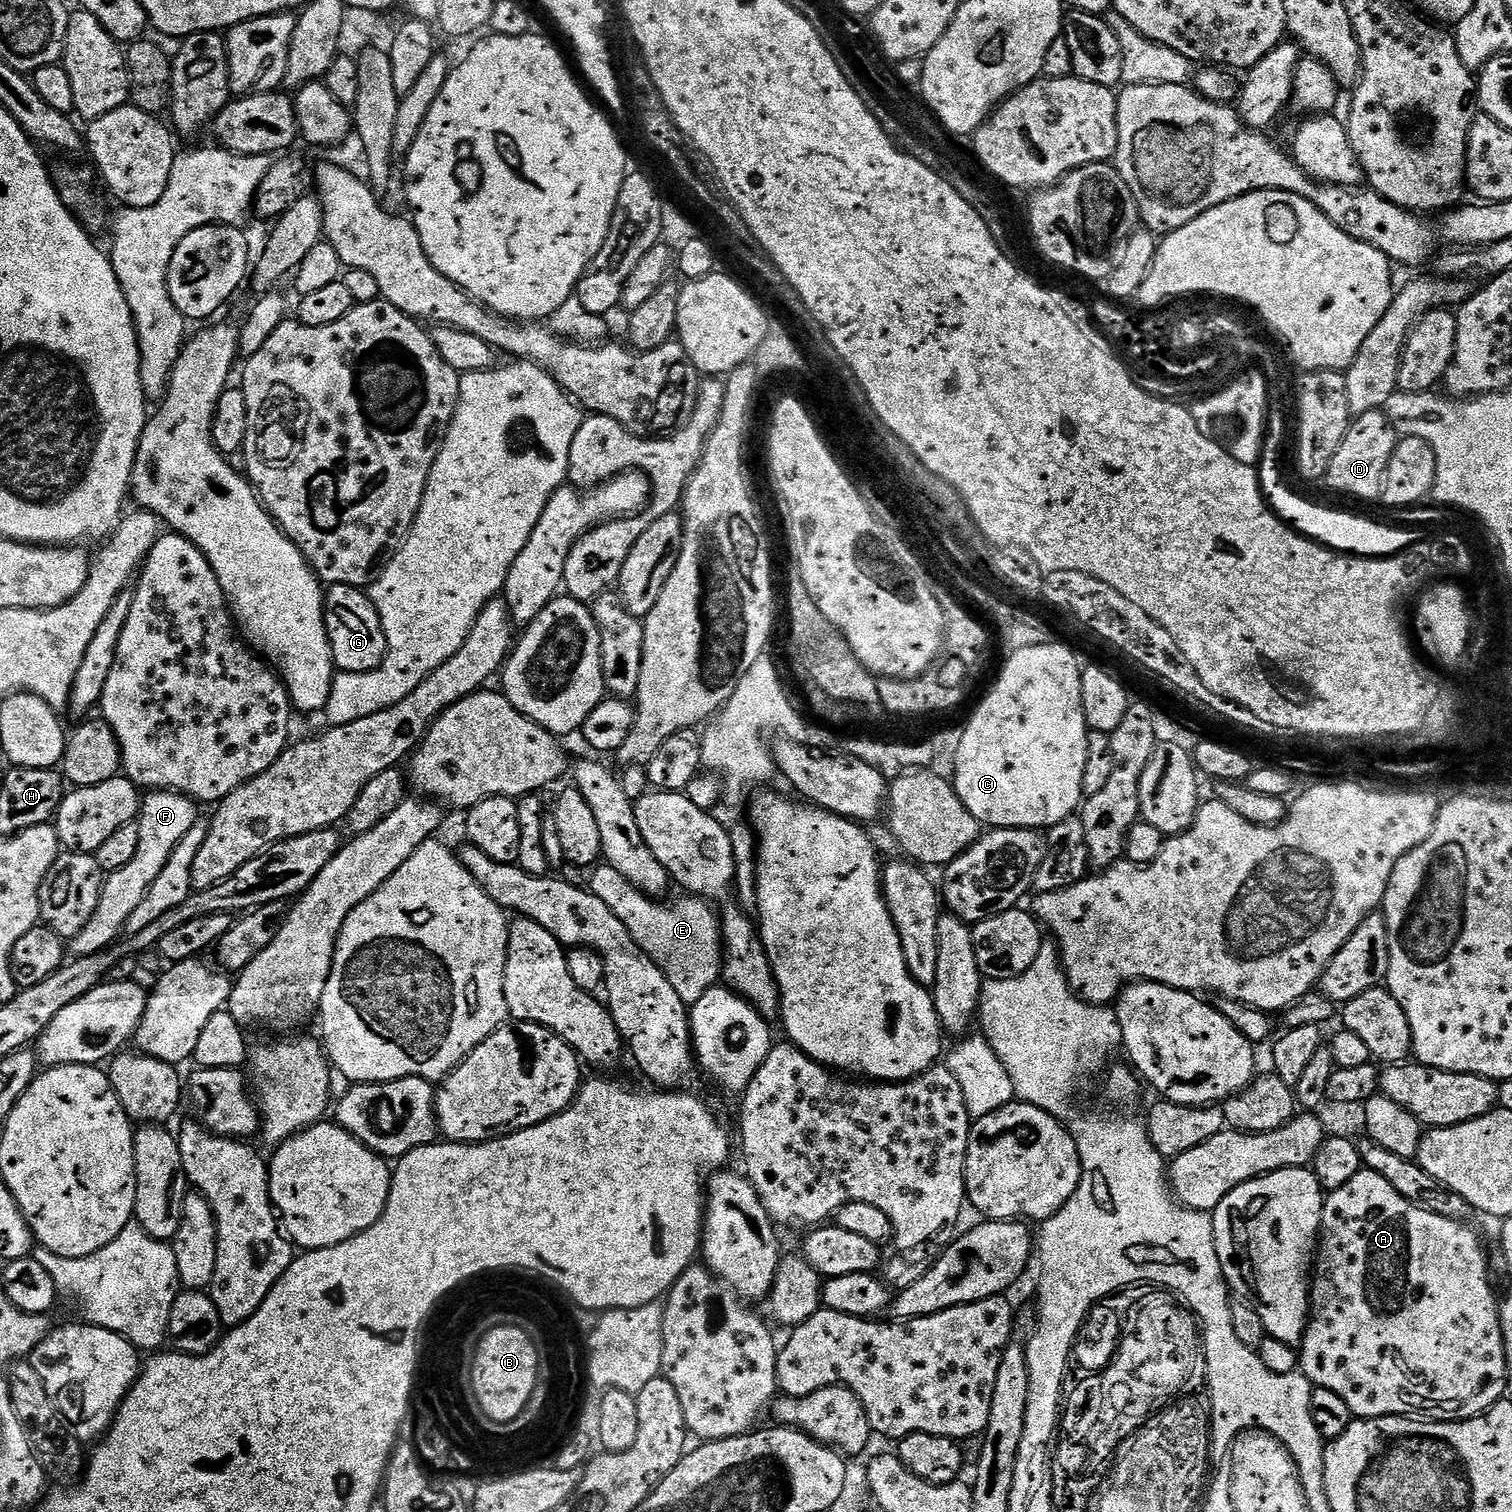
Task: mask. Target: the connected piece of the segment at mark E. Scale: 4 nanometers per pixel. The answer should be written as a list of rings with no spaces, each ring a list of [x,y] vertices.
[[[605,863],[591,869],[590,890],[598,898],[602,898],[602,902],[606,902],[606,906],[610,906],[610,910],[614,910],[614,914],[618,914],[622,926],[626,926],[626,930],[630,930],[630,938],[634,938],[634,942],[638,942],[638,946],[656,963],[658,970],[662,970],[662,974],[666,974],[670,986],[674,986],[674,991],[678,993],[678,998],[682,998],[684,1004],[689,1006],[696,1004],[698,998],[702,998],[702,994],[706,994],[721,983],[720,917],[717,909],[709,901],[691,894],[684,894],[681,895],[681,900],[676,900],[673,904],[664,904],[668,902],[661,902],[659,899],[649,896],[647,892],[640,892],[633,884],[626,882],[626,878],[622,878],[622,874],[618,874],[618,870],[614,870]]]

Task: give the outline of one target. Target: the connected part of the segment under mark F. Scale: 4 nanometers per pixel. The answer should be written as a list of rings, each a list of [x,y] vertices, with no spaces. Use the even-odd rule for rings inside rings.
[[[152,790],[141,799],[138,817],[138,850],[134,854],[134,859],[127,866],[122,866],[122,870],[107,873],[98,898],[98,910],[94,910],[90,922],[86,922],[86,926],[82,926],[82,930],[70,942],[70,952],[73,957],[96,954],[121,939],[130,914],[138,910],[142,898],[146,898],[150,886],[154,886],[154,878],[162,874],[170,854],[174,854],[174,846],[178,846],[178,842],[186,838],[190,826],[196,824],[198,819],[196,808],[198,809],[197,801],[191,796],[183,796],[180,792]]]

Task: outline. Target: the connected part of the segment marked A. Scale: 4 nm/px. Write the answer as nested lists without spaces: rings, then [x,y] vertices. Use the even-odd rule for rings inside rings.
[[[1367,1170],[1354,1174],[1346,1186],[1327,1193],[1320,1223],[1318,1255],[1314,1260],[1314,1275],[1310,1280],[1308,1328],[1304,1331],[1304,1341],[1298,1346],[1299,1371],[1315,1387],[1334,1390],[1334,1394],[1338,1394],[1338,1398],[1350,1406],[1353,1417],[1373,1420],[1379,1416],[1410,1416],[1431,1418],[1437,1422],[1469,1420],[1480,1415],[1483,1408],[1494,1406],[1499,1400],[1505,1399],[1504,1387],[1509,1387],[1510,1382],[1506,1378],[1498,1296],[1492,1293],[1490,1256],[1487,1251],[1484,1253],[1484,1244],[1479,1234],[1466,1225],[1464,1220],[1451,1220],[1414,1206],[1402,1198],[1402,1194],[1398,1194],[1398,1190],[1394,1190],[1394,1186],[1390,1186],[1382,1174]]]

